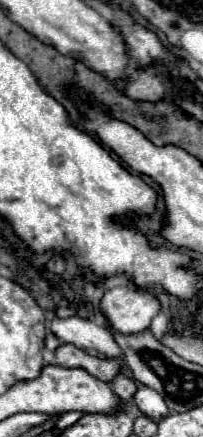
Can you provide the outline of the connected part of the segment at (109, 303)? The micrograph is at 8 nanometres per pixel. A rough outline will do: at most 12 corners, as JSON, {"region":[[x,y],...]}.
{"region":[[119,286],[99,308],[111,330],[149,328],[161,304],[149,290]]}

